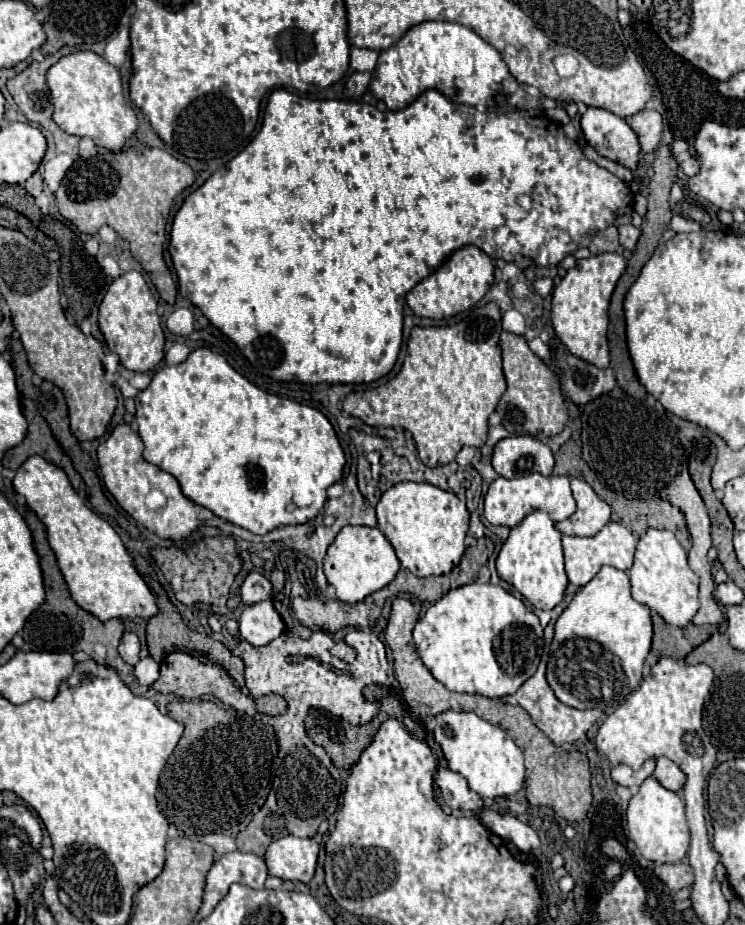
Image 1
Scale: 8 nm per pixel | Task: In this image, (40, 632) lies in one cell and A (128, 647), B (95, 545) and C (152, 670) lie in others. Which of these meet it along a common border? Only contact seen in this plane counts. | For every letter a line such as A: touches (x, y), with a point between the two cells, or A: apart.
A: touches (120, 654)
B: touches (55, 556)
C: touches (137, 679)

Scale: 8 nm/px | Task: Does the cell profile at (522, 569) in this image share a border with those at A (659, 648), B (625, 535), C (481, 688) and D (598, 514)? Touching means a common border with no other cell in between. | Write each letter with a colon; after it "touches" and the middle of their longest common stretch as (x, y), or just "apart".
A: apart
B: touches (564, 560)
C: touches (522, 599)
D: touches (557, 529)

